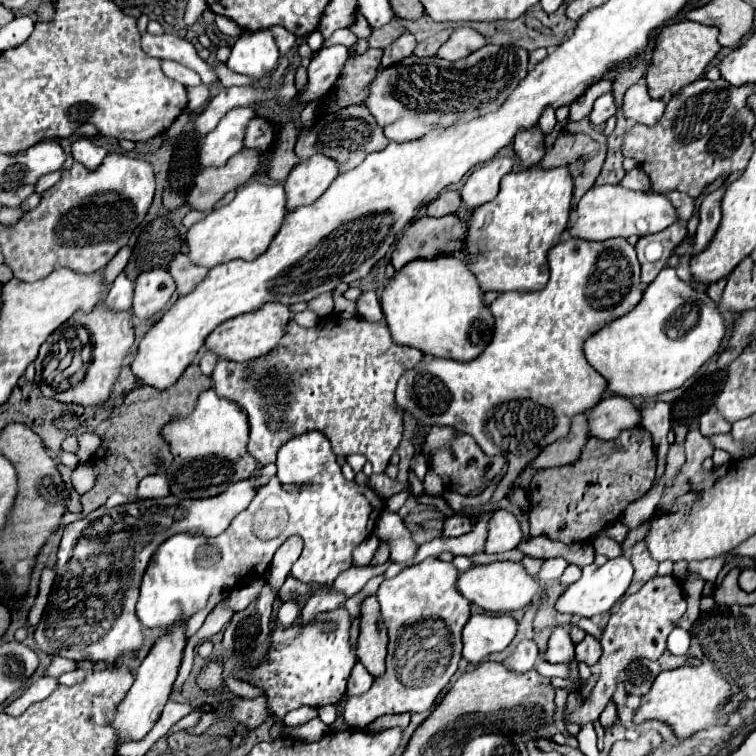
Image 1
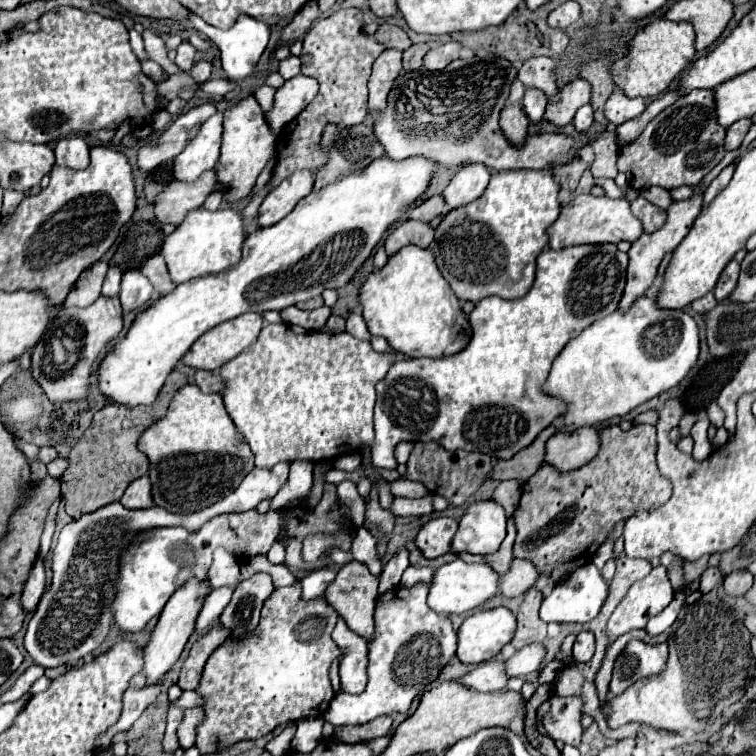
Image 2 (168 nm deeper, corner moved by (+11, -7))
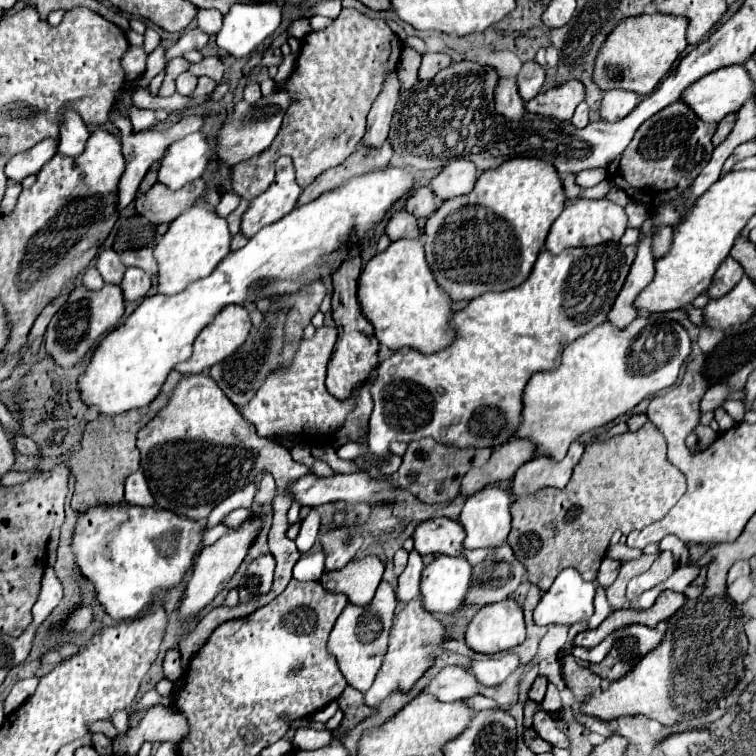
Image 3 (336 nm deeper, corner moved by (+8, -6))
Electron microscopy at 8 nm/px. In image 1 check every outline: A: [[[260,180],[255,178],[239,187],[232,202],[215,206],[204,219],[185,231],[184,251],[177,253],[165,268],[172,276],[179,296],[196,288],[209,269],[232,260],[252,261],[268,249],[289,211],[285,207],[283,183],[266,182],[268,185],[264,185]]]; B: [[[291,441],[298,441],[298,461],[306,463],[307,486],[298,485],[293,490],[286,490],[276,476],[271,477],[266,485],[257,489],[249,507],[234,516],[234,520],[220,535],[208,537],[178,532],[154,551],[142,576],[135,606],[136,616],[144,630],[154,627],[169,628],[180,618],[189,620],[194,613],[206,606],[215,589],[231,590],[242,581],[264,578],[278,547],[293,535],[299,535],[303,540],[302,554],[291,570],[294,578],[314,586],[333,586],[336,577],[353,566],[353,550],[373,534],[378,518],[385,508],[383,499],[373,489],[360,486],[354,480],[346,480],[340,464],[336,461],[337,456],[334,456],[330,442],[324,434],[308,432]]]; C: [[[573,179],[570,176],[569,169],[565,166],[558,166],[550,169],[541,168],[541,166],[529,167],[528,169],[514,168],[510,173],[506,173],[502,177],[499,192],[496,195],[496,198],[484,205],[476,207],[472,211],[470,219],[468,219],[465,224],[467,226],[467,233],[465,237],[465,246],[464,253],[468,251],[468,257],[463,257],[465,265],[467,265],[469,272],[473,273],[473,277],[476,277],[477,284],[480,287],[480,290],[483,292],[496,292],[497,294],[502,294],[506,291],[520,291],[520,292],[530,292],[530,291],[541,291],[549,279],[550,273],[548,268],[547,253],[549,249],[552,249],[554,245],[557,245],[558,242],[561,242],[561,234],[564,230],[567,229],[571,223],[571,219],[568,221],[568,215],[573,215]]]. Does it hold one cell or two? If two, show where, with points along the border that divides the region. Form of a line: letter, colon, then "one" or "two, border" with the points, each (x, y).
A: two, border (184, 251), (190, 261), (208, 269)
B: one
C: one

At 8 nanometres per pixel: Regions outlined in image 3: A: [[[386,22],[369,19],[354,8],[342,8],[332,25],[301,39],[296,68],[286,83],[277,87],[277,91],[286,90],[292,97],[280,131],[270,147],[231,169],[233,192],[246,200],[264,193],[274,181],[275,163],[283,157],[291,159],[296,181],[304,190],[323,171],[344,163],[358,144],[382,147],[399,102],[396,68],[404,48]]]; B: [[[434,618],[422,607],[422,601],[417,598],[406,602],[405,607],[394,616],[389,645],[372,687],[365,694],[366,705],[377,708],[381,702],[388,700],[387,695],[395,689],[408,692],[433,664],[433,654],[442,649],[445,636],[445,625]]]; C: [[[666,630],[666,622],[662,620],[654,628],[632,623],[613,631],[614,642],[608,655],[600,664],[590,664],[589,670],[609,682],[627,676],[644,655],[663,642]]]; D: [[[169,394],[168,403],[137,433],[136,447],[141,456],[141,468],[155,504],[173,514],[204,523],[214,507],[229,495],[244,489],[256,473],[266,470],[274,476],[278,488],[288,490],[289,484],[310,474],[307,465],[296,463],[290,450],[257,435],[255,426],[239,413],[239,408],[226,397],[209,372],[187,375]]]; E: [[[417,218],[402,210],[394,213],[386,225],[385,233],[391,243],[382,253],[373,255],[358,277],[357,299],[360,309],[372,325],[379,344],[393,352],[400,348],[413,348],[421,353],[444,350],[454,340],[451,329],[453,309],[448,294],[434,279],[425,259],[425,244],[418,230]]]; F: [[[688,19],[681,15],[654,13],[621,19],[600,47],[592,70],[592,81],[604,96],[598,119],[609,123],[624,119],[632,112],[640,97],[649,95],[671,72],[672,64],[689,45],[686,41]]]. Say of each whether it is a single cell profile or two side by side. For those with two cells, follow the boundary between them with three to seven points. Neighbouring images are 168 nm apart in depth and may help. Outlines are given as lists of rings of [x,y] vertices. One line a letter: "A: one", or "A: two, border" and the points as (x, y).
A: two, border (395, 70), (384, 79), (371, 105), (366, 116), (366, 128), (361, 143)
B: one
C: one
D: one
E: two, border (421, 238), (399, 238), (391, 241)
F: two, border (604, 92), (613, 88), (621, 88), (631, 90), (639, 97)

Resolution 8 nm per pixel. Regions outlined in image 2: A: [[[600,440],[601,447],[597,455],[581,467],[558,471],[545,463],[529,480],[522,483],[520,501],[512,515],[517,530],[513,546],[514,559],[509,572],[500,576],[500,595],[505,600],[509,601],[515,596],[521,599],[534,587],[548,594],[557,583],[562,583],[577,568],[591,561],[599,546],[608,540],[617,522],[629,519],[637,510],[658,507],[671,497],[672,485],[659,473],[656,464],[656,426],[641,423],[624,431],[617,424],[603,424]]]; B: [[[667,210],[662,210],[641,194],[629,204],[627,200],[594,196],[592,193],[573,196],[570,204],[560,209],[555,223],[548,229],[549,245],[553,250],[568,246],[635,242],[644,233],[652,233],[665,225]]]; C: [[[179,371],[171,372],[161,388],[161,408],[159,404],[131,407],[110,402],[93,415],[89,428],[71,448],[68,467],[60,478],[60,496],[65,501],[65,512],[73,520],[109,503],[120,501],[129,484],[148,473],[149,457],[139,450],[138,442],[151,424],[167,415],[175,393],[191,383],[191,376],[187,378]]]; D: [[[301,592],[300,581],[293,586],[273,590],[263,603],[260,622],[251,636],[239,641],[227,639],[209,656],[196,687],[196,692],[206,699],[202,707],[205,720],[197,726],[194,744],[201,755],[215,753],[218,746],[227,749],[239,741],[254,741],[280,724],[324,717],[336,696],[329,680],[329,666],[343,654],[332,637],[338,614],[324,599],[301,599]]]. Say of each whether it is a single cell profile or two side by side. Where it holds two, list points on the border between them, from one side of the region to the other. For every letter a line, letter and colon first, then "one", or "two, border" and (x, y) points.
A: two, border (514, 558), (526, 559), (534, 565), (538, 573), (535, 586)
B: two, border (630, 204), (629, 207), (640, 220), (644, 232)
C: one
D: one

